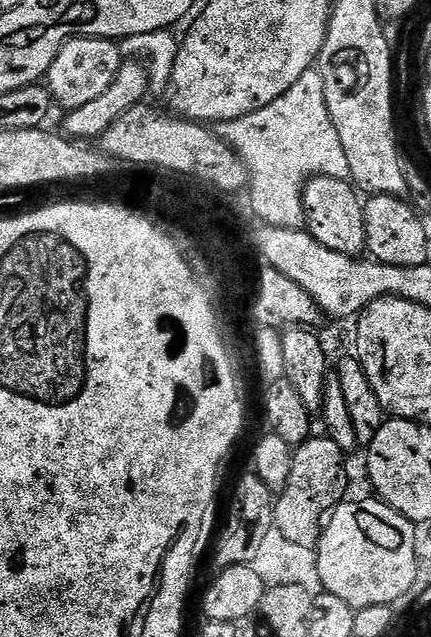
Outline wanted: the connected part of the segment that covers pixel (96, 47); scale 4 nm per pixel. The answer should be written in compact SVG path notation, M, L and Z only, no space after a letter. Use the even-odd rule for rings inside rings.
M94 36L68 40L47 73L47 87L52 103L64 110L72 110L87 106L87 102L95 102L95 98L99 98L99 94L105 93L107 86L115 82L115 74L119 74L122 63L121 45L116 40L100 40Z

